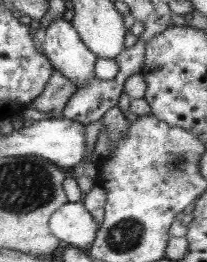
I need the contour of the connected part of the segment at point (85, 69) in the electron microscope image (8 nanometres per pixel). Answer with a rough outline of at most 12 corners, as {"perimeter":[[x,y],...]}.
{"perimeter":[[68,16],[41,34],[51,67],[80,88],[95,77],[97,58]]}

